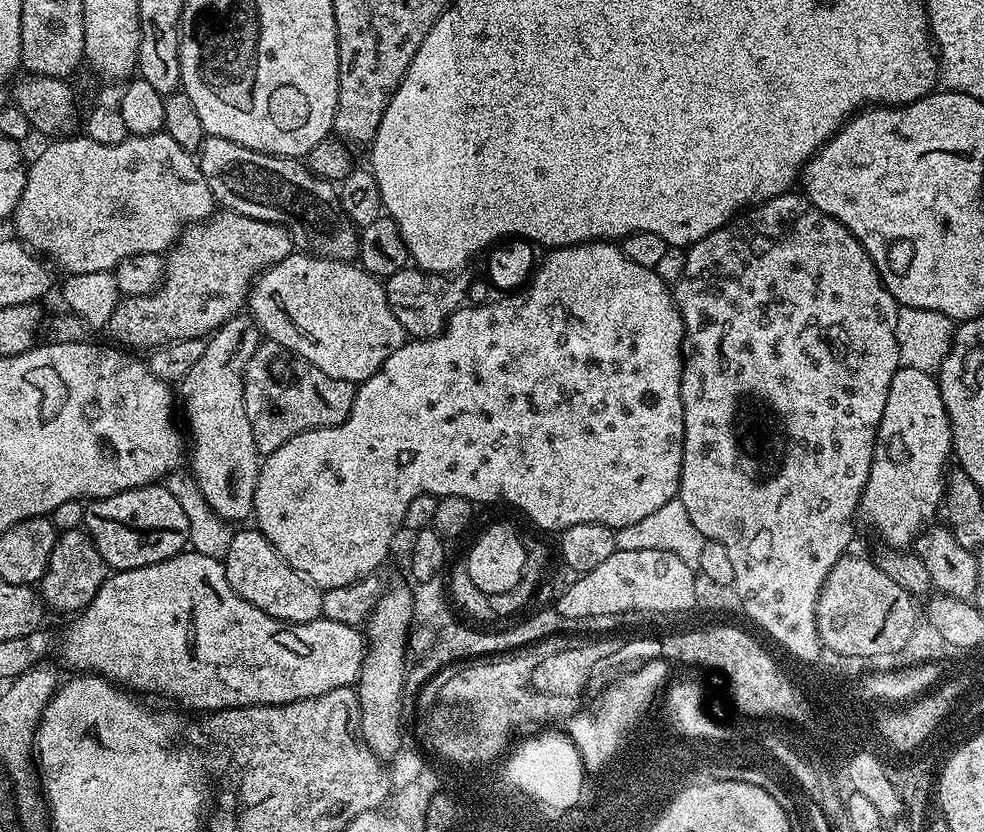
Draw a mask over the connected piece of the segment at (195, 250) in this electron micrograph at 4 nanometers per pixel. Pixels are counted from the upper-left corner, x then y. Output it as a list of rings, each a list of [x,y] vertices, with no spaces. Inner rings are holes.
[[[227,210],[213,211],[208,219],[201,220],[199,224],[189,224],[180,239],[172,245],[166,256],[164,279],[158,288],[145,296],[125,296],[121,299],[110,316],[106,332],[113,336],[113,341],[126,348],[157,348],[174,341],[203,339],[233,316],[241,315],[256,277],[270,266],[282,262],[282,258],[292,255],[293,251],[292,235],[280,224]]]

